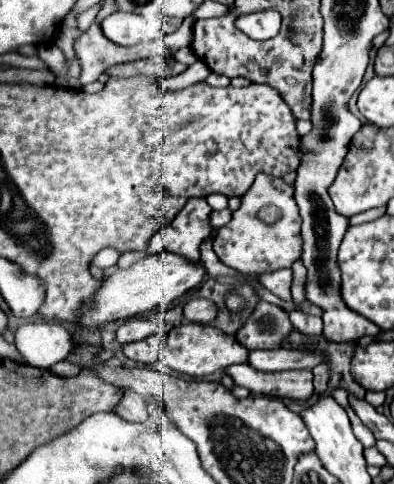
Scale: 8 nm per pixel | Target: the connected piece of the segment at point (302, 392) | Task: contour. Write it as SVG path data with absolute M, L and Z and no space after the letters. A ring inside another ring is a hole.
M240 363L240 365L230 365L228 369L224 369L224 373L232 377L236 385L250 389L254 395L306 401L314 393L312 371L262 373L250 367L248 363Z

